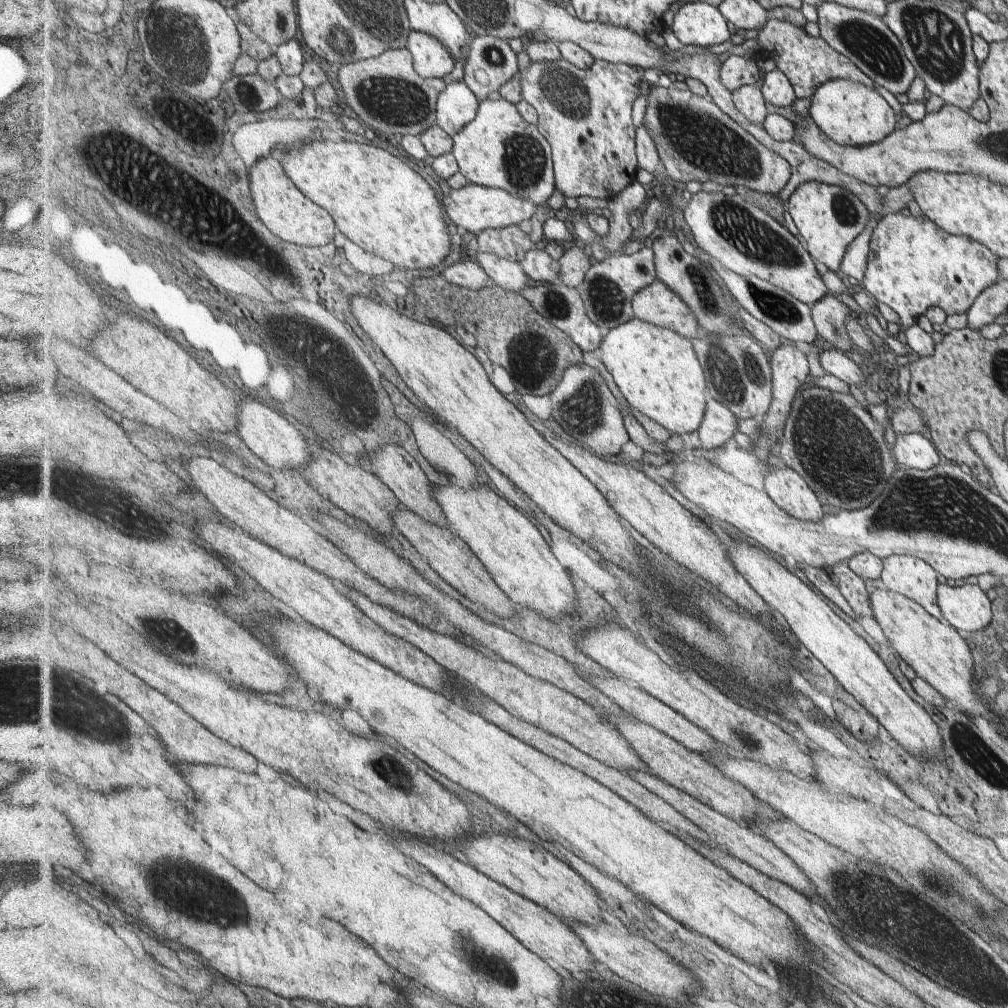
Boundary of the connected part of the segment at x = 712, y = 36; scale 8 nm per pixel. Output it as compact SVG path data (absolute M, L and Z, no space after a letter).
M707 2L683 5L675 14L671 29L687 46L719 46L731 38L724 13Z

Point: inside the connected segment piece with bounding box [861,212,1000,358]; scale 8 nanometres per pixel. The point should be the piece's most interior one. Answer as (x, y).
(913, 265)

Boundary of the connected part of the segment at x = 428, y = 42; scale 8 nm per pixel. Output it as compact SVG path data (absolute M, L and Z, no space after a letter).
M412 30L408 36L408 48L413 52L417 72L426 79L443 78L455 70L457 58L444 47L437 36Z

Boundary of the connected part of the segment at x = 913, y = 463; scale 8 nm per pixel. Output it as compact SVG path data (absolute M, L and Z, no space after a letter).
M922 433L895 434L893 456L905 469L924 471L939 462L939 454Z

